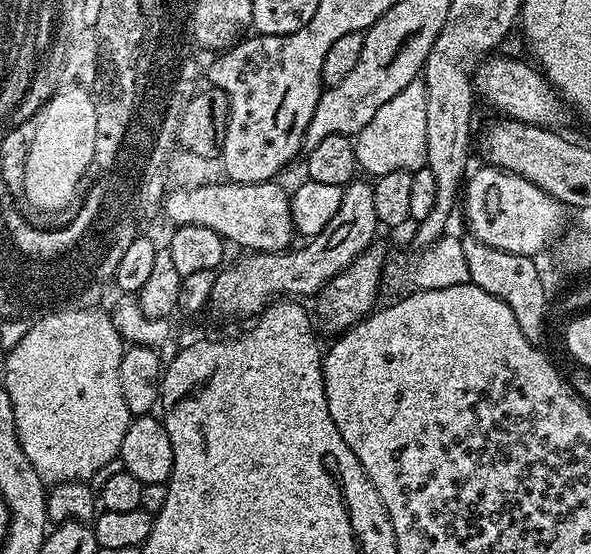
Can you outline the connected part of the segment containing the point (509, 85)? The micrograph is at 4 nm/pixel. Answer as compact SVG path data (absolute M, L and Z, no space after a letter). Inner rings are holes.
M496 56L485 57L474 71L475 93L479 97L481 94L497 110L497 115L535 126L559 127L559 122L564 118L566 103L543 73L528 60L519 62L516 58L492 57Z

